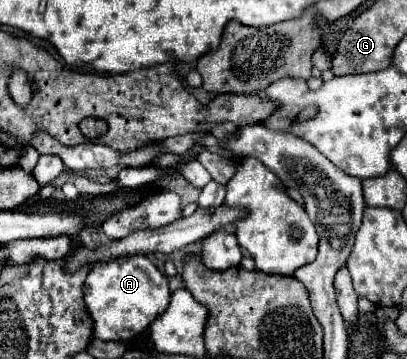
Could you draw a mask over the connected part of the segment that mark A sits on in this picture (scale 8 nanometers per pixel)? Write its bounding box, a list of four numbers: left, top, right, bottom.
[84,255,170,341]

